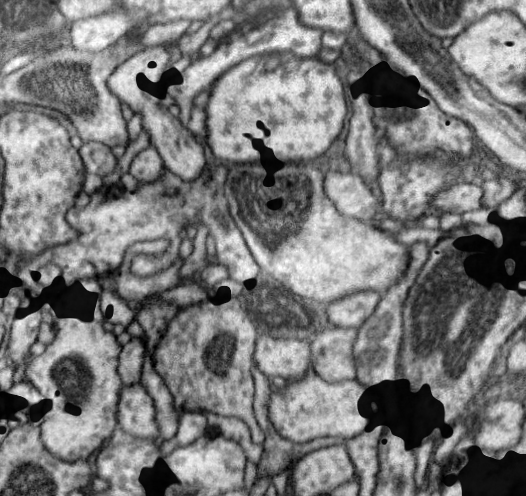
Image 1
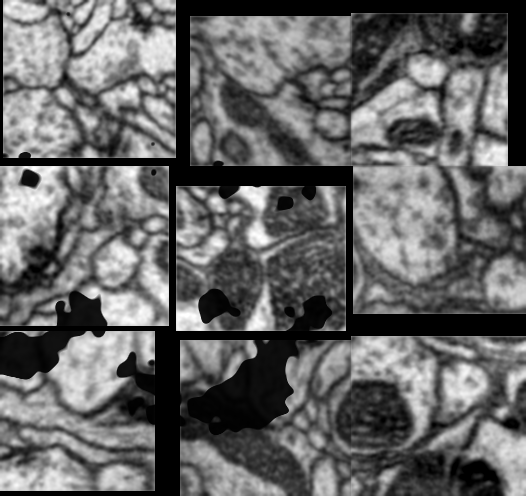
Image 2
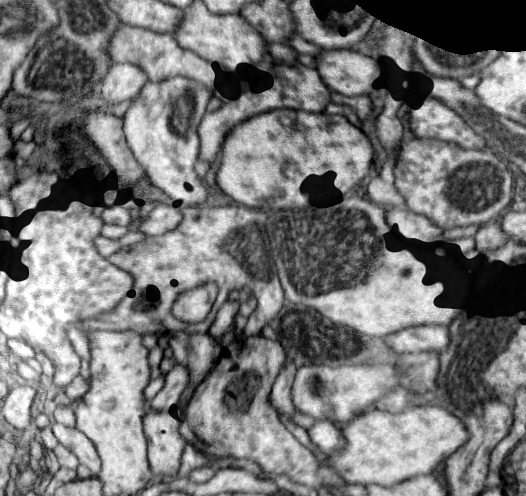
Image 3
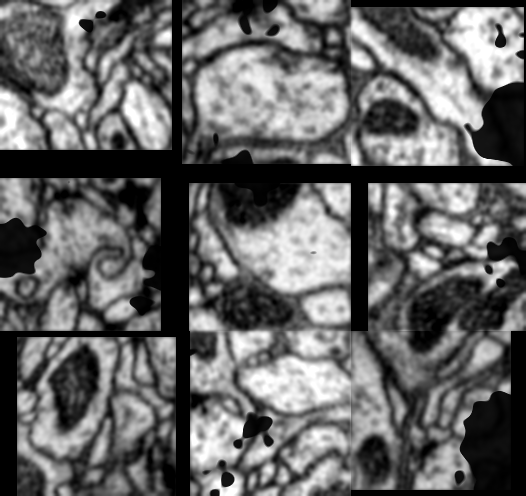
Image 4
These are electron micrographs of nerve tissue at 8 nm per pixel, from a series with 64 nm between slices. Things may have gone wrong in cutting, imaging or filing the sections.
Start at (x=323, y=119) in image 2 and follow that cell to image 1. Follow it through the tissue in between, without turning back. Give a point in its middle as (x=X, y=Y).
(x=148, y=164)

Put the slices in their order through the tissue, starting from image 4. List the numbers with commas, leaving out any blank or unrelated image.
4, 1, 3, 2

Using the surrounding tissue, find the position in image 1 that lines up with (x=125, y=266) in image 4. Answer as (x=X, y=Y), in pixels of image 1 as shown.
(x=162, y=259)

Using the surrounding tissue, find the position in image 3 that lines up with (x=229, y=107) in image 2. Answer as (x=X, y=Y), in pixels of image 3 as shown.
(x=155, y=308)

